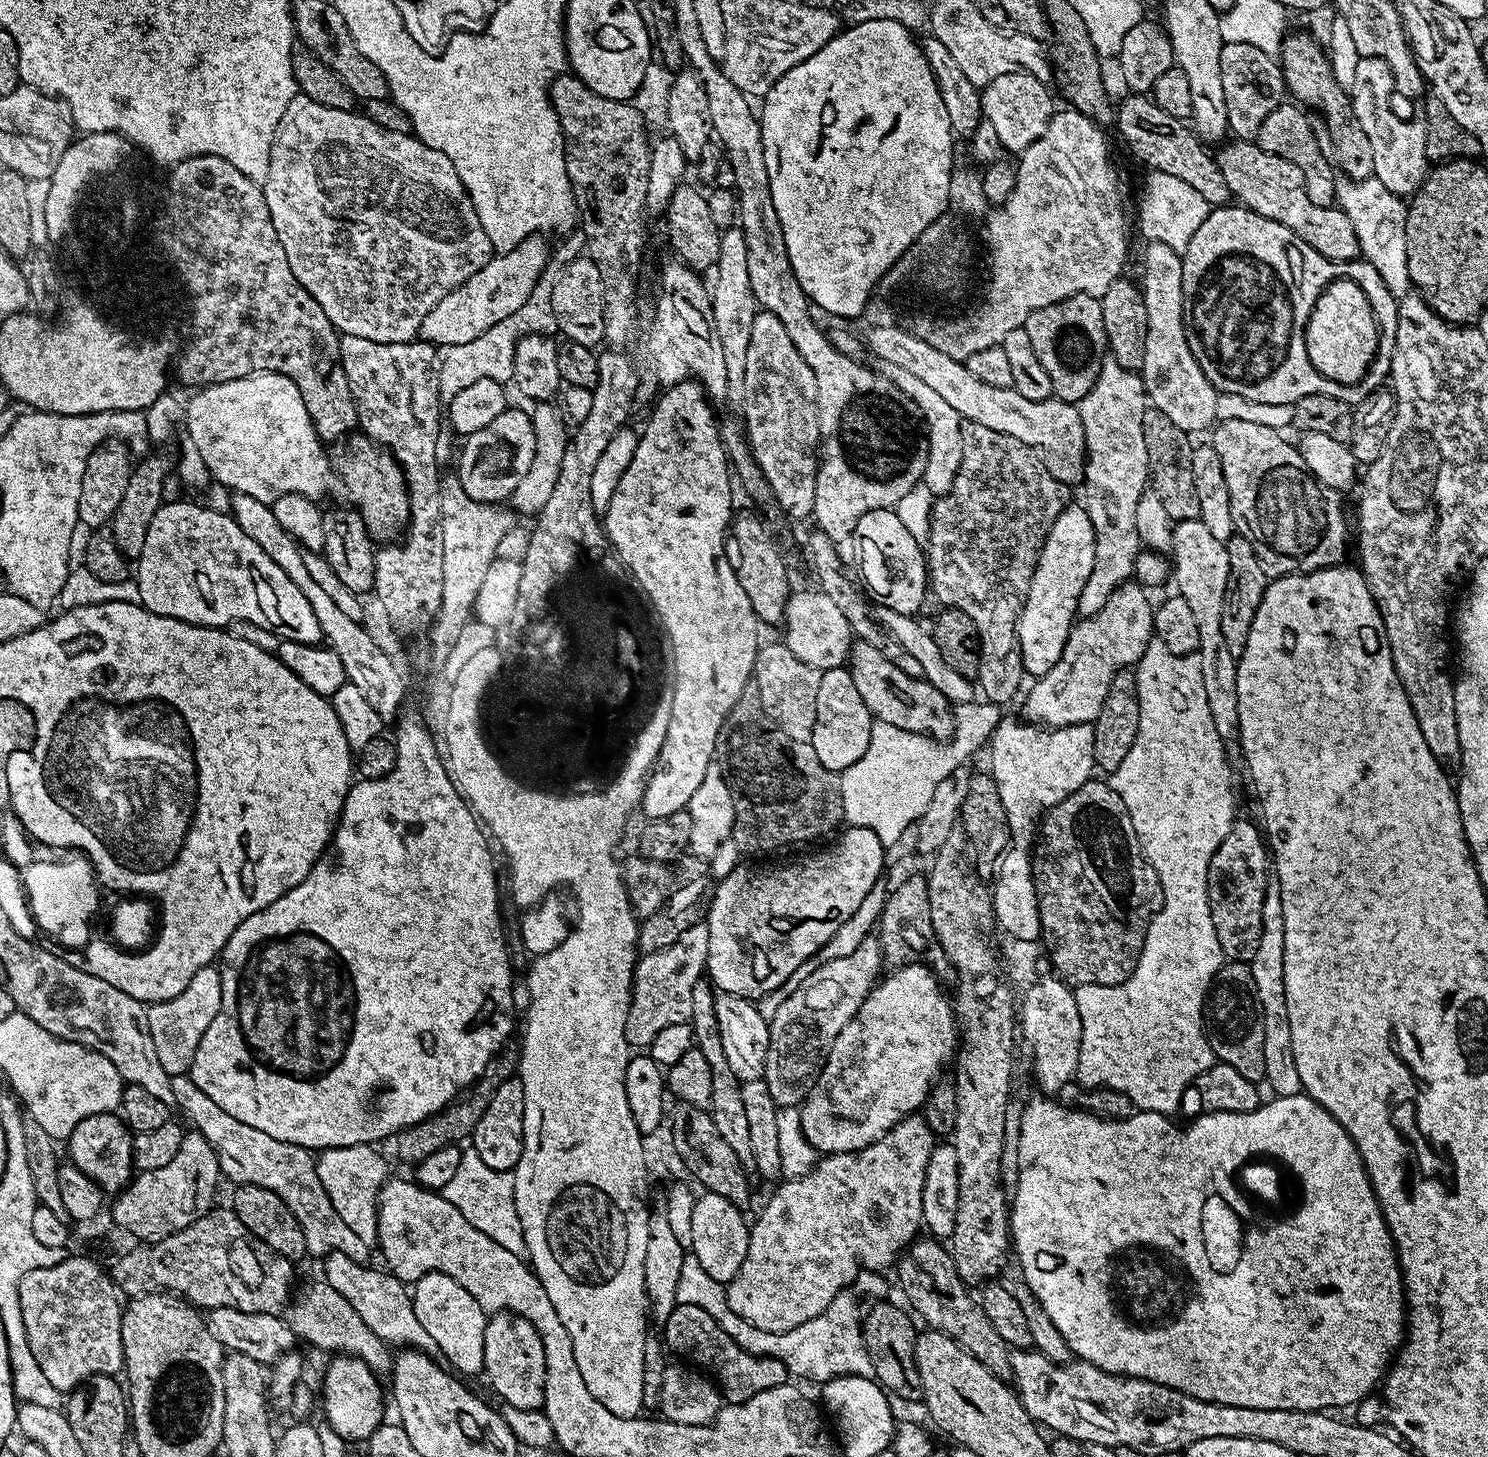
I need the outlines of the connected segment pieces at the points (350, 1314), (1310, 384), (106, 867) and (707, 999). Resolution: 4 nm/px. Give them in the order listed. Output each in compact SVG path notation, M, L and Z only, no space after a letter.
M318 1278L312 1287L303 1292L300 1315L292 1322L292 1329L297 1339L303 1339L314 1347L328 1352L327 1354L359 1356L360 1360L366 1362L377 1375L386 1376L391 1373L394 1356L389 1345L366 1326L350 1302L324 1278Z
M1243 206L1232 207L1213 207L1182 250L1184 333L1190 354L1217 393L1238 394L1242 398L1250 398L1250 402L1290 405L1295 404L1298 398L1306 398L1306 394L1337 395L1337 384L1314 370L1304 346L1301 325L1296 325L1296 320L1303 321L1307 317L1326 285L1347 276L1366 294L1377 329L1391 329L1395 325L1398 302L1390 290L1386 290L1386 282L1382 282L1378 270L1374 270L1368 260L1357 258L1347 263L1331 260L1318 254L1314 246L1306 246L1306 242L1296 239L1293 232L1282 226L1282 222L1262 218L1262 214Z
M22 751L20 768L12 768L12 787L10 788L11 811L24 824L28 836L36 842L38 840L61 840L62 843L69 844L72 848L81 848L92 859L93 866L91 867L94 869L94 875L105 889L108 887L116 892L126 892L122 894L148 894L144 892L150 891L155 886L157 877L146 872L130 874L125 868L116 868L116 864L112 864L112 856L108 856L108 852L100 848L100 843L94 837L75 831L69 814L51 803L46 798L46 794L42 794L42 786L38 784L38 780L32 780L32 763L35 761L36 757L33 753Z
M701 978L694 986L694 1010L692 1011L691 1026L694 1037L694 1046L706 1058L710 1066L710 1102L706 1111L712 1116L714 1126L718 1126L718 1134L726 1138L730 1150L738 1154L740 1163L748 1166L753 1163L752 1147L750 1146L750 1125L746 1123L746 1110L742 1107L741 1080L730 1070L730 1062L726 1062L726 1054L722 1050L720 1031L716 1025L716 1015L712 1007L716 1001L714 988L707 979Z

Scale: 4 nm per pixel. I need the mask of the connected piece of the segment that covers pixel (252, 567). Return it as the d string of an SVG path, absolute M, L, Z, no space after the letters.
M200 502L184 503L161 504L154 514L154 522L150 522L150 530L146 530L146 546L142 546L140 559L134 564L139 603L146 610L203 628L227 629L233 622L239 622L262 626L281 640L318 644L325 639L306 594L294 586L282 566L278 566L278 562L274 562L274 558L270 558L270 554L266 554L231 515L215 513Z

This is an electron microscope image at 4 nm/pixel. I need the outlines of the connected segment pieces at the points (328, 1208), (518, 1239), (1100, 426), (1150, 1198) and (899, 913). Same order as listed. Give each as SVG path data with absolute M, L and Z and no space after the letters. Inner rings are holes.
M191 1075L173 1076L171 1079L176 1099L175 1107L181 1108L192 1119L191 1127L204 1136L206 1142L210 1142L210 1146L216 1151L221 1173L227 1179L229 1176L234 1182L233 1185L253 1184L278 1194L278 1198L282 1198L282 1202L286 1202L286 1206L292 1211L294 1218L298 1218L298 1222L302 1226L302 1234L306 1238L306 1253L309 1257L324 1258L330 1252L341 1251L342 1254L356 1258L360 1256L360 1251L365 1251L366 1245L362 1242L362 1238L358 1238L358 1234L354 1234L354 1230L350 1230L350 1226L346 1226L346 1222L342 1222L342 1218L338 1218L338 1214L318 1178L316 1162L309 1149L290 1142L282 1142L278 1138L270 1138L270 1134L262 1134L262 1130L254 1130L254 1126L246 1126L246 1122L238 1122L238 1118L226 1114L222 1110L222 1106L218 1106L218 1102L214 1102L214 1098L202 1094L202 1090L198 1090Z
M464 1154L461 1158L461 1177L469 1176L472 1181L468 1184L468 1193L461 1200L458 1200L459 1207L466 1213L467 1218L486 1238L492 1238L498 1242L498 1246L510 1250L519 1260L528 1260L528 1247L522 1230L522 1222L518 1218L516 1199L512 1193L511 1179L505 1173L490 1170L482 1158L474 1154Z
M1114 359L1101 363L1092 389L1078 401L1084 427L1084 500L1082 506L1094 526L1096 549L1094 568L1078 598L1077 613L1093 616L1106 604L1110 594L1133 575L1135 558L1142 545L1134 526L1138 498L1146 490L1148 459L1142 438L1142 414L1146 407L1144 382L1135 371L1124 368Z
M1039 1094L1024 1108L1020 1116L1020 1137L1016 1144L1016 1164L1020 1169L1016 1172L1016 1193L1010 1196L1010 1220L1013 1225L1024 1224L1024 1241L1017 1246L1016 1252L1020 1255L1020 1264L1024 1267L1022 1278L1028 1284L1028 1289L1036 1295L1042 1310L1050 1316L1050 1322L1058 1330L1058 1334L1068 1344L1073 1357L1086 1361L1088 1364L1098 1366L1102 1370L1112 1372L1116 1376L1133 1376L1143 1380L1152 1380L1162 1386L1170 1386L1174 1390L1184 1392L1187 1396L1193 1396L1206 1402L1225 1404L1226 1406L1246 1406L1254 1410L1302 1410L1303 1412L1323 1412L1336 1410L1332 1408L1344 1408L1347 1404L1356 1404L1372 1387L1381 1383L1394 1353L1402 1343L1402 1337L1406 1332L1406 1301L1402 1289L1402 1277L1400 1265L1396 1259L1396 1250L1392 1242L1392 1236L1388 1233L1388 1227L1384 1222L1384 1216L1380 1213L1380 1204L1376 1201L1376 1195L1372 1190L1372 1184L1368 1181L1368 1175L1364 1170L1360 1155L1354 1146L1352 1139L1346 1134L1344 1128L1331 1114L1318 1102L1314 1102L1307 1094L1298 1096L1277 1096L1269 1104L1261 1104L1260 1107L1250 1110L1246 1114L1234 1114L1233 1112L1204 1112L1197 1120L1192 1120L1184 1129L1171 1124L1169 1117L1163 1112L1133 1111L1133 1116L1125 1120L1103 1120L1092 1112L1079 1112L1076 1108L1067 1108L1059 1104L1056 1098ZM1253 1158L1271 1158L1273 1161L1285 1164L1292 1168L1294 1175L1300 1179L1300 1205L1293 1216L1285 1220L1276 1220L1273 1224L1248 1224L1244 1228L1244 1220L1252 1216L1252 1208L1248 1205L1249 1197L1238 1187L1237 1181L1232 1181L1241 1171L1241 1168Z
M927 875L908 876L893 892L891 889L885 895L884 908L880 911L878 921L878 939L884 956L883 963L889 969L905 968L907 964L921 960L937 980L947 982L953 979L952 963L946 958L942 946L936 940L934 926L930 922Z

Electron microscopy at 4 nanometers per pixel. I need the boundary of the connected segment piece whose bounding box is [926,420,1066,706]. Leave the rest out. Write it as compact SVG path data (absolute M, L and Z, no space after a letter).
M964 420L960 425L960 463L956 466L956 476L952 480L950 490L943 496L935 497L932 506L932 517L930 518L930 530L928 531L928 542L926 545L926 563L928 566L928 582L931 595L936 595L937 605L945 608L957 608L962 610L974 622L976 632L980 636L980 674L978 677L978 688L984 691L983 699L989 704L1007 706L1016 696L1020 688L1020 679L1025 679L1024 663L1020 657L1018 646L1018 634L1016 623L1020 617L1020 611L1024 609L1028 587L1032 581L1032 575L1036 569L1036 560L1040 557L1040 548L1044 545L1046 534L1050 526L1056 521L1058 514L1066 506L1064 500L1065 485L1048 473L1046 466L1040 461L1033 449L1027 448L1018 438L1010 438L1010 434L1002 434L998 430L990 430L990 426L982 426L973 420Z

